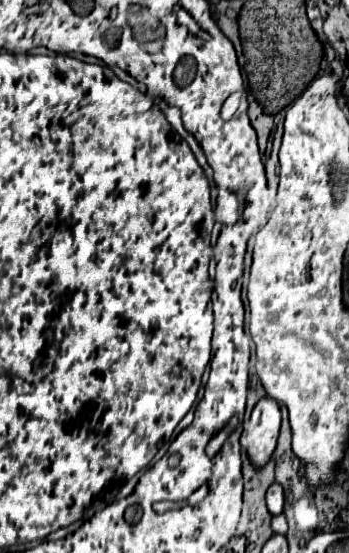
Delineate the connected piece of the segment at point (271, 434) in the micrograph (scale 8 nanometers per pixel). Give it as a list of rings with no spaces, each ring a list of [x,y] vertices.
[[[269,397],[261,399],[251,413],[249,431],[241,435],[241,447],[255,469],[261,469],[269,463],[277,445],[279,427],[281,427],[279,405]]]

